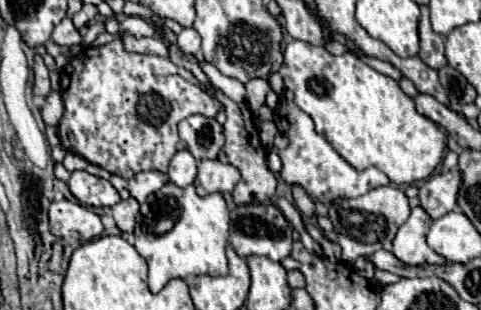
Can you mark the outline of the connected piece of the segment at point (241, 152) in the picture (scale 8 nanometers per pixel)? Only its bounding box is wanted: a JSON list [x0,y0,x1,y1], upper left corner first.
[215,89,277,203]

